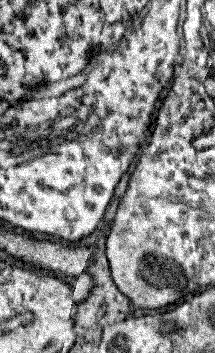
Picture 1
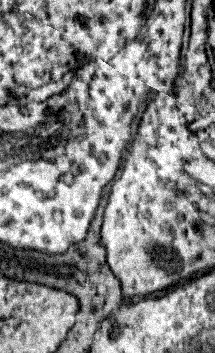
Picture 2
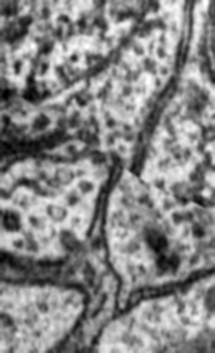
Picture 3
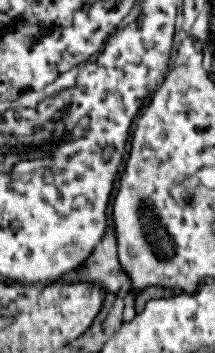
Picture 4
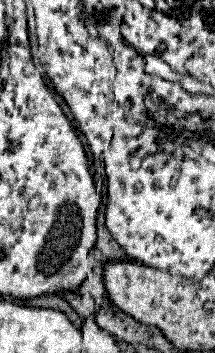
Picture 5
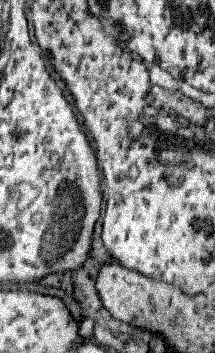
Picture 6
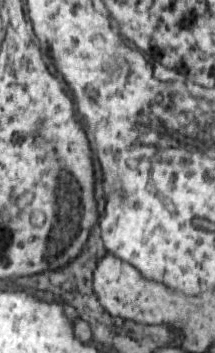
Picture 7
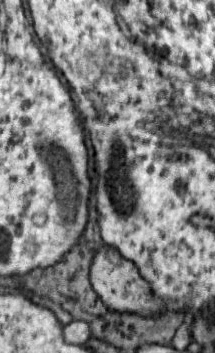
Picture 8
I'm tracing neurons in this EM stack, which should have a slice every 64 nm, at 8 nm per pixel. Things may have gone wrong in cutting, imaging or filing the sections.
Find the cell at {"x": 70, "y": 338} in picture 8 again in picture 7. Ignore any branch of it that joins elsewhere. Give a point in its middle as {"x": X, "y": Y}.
{"x": 84, "y": 333}

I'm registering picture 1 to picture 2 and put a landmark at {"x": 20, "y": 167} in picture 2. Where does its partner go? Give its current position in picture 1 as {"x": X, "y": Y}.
{"x": 33, "y": 159}

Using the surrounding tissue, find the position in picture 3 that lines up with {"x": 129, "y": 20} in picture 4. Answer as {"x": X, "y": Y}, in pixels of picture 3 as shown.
{"x": 137, "y": 24}

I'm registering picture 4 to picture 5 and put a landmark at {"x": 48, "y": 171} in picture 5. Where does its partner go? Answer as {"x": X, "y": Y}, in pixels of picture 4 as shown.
{"x": 165, "y": 159}

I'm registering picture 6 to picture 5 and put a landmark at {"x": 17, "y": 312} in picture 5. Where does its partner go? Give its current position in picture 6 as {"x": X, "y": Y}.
{"x": 18, "y": 300}

